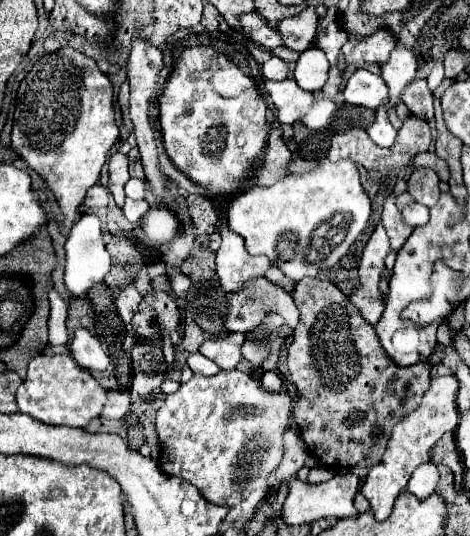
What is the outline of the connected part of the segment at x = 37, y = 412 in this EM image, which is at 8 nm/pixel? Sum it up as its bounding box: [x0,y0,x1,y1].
[17,355,107,427]

